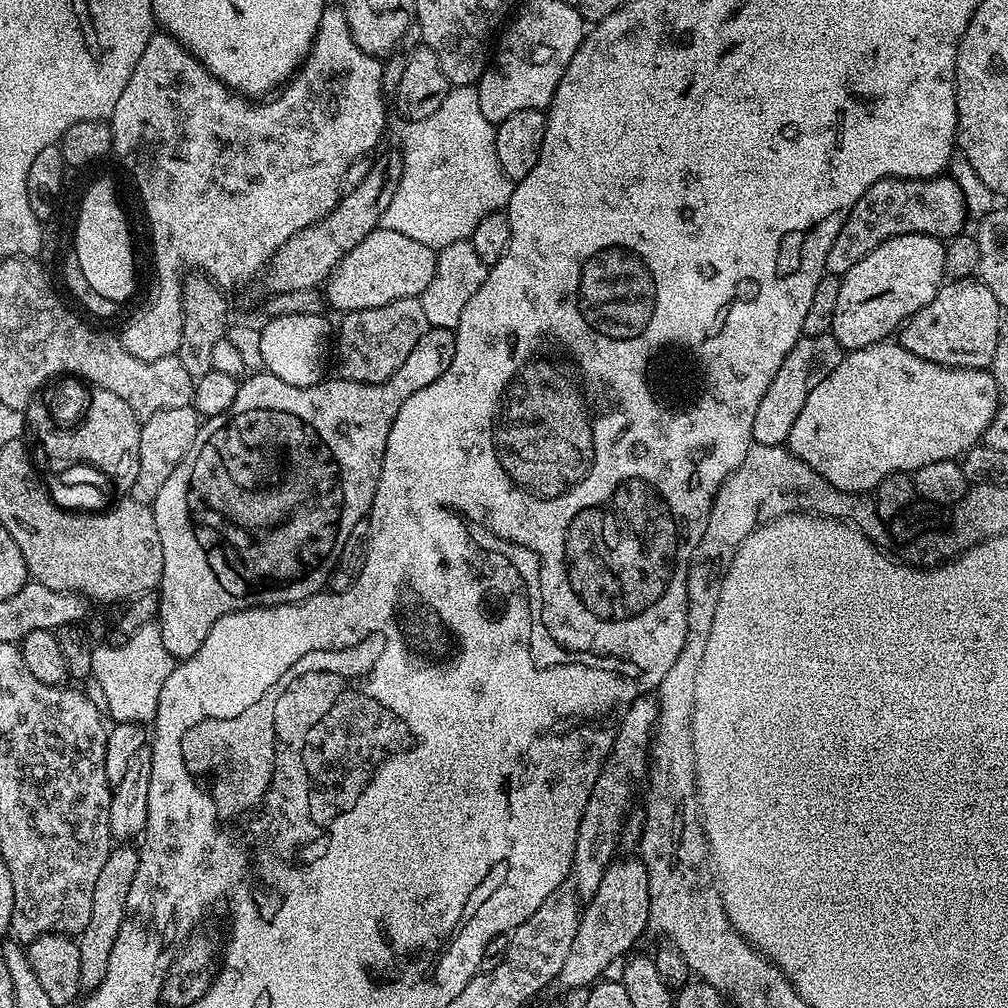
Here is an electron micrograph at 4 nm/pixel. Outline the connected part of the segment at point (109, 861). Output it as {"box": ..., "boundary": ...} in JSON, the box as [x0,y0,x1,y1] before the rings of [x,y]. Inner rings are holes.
{"box":[78,847,140,989],"boundary":[[[113,847],[98,874],[98,882],[94,882],[94,902],[90,902],[90,922],[86,922],[86,930],[78,937],[82,954],[81,989],[96,988],[102,982],[102,978],[106,978],[106,966],[110,966],[110,950],[114,950],[118,930],[122,930],[126,914],[126,898],[130,898],[130,885],[134,882],[134,874],[138,874],[139,861],[140,853],[135,847]]]}

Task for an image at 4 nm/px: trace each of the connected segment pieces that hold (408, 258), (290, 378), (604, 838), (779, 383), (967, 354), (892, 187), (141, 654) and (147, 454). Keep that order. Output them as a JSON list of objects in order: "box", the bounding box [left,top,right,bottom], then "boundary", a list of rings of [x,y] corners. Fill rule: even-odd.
[{"box":[326,226,437,314],"boundary":[[[383,226],[376,228],[342,262],[332,271],[326,281],[326,300],[329,305],[343,314],[386,306],[386,302],[394,302],[398,298],[410,298],[422,294],[426,286],[430,286],[430,278],[434,278],[437,249],[422,246],[422,242],[414,242],[414,238],[406,238],[406,234],[398,234],[398,230],[386,230]]]},{"box":[259,314,324,388],"boundary":[[[290,314],[273,316],[268,325],[259,329],[263,367],[272,376],[282,378],[290,386],[305,388],[319,384],[324,372],[324,319],[323,315]]]},{"box":[570,694,659,902],"boundary":[[[652,694],[640,696],[628,707],[616,730],[614,746],[594,782],[594,790],[590,790],[590,802],[586,802],[582,822],[578,822],[578,838],[574,842],[574,862],[570,877],[581,901],[587,902],[594,898],[598,886],[602,886],[602,878],[617,859],[616,844],[618,848],[624,822],[633,811],[632,799],[636,796],[636,783],[639,780],[641,783],[648,775],[648,753],[659,713],[657,697]]]},{"box":[753,332,846,446],"boundary":[[[831,332],[817,336],[801,335],[790,354],[786,354],[782,366],[778,366],[778,374],[774,374],[774,382],[770,382],[766,394],[762,394],[762,402],[758,402],[758,411],[754,414],[753,441],[762,446],[787,445],[790,430],[794,430],[794,422],[802,406],[806,406],[806,398],[810,398],[810,390],[814,390],[826,374],[835,370],[845,354],[846,350]]]},{"box":[898,279,1002,369],"boundary":[[[979,279],[948,280],[938,290],[936,297],[903,325],[898,343],[910,350],[910,354],[918,354],[918,358],[944,364],[947,368],[987,369],[998,346],[1002,323],[1000,315],[1000,303]]]},{"box":[825,174,969,277],"boundary":[[[941,174],[930,180],[899,180],[889,176],[887,180],[874,182],[858,202],[850,210],[842,230],[838,230],[838,238],[834,238],[834,246],[830,246],[830,254],[826,254],[825,273],[829,276],[842,277],[848,273],[854,262],[862,262],[870,250],[874,250],[882,242],[902,234],[926,234],[937,238],[951,238],[961,235],[965,231],[964,223],[969,223],[968,207],[962,198],[962,190],[958,182],[951,175]]]},{"box":[92,622,174,725],"boundary":[[[156,622],[141,626],[134,634],[119,642],[121,644],[93,647],[92,676],[100,683],[100,692],[104,695],[103,707],[109,717],[113,716],[111,719],[115,723],[134,722],[147,725],[155,721],[158,694],[162,694],[162,686],[166,686],[166,678],[170,678],[174,658],[162,643],[160,625]]]},{"box":[130,404,202,505],"boundary":[[[191,404],[171,410],[158,410],[158,414],[143,417],[138,442],[138,475],[134,478],[130,498],[134,502],[151,505],[158,498],[166,478],[174,474],[178,462],[186,458],[194,438],[198,434],[202,417]]]}]

